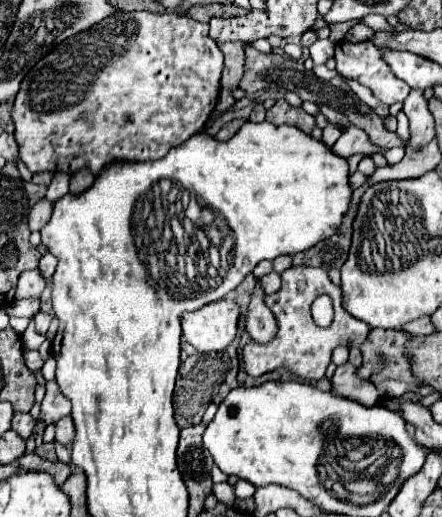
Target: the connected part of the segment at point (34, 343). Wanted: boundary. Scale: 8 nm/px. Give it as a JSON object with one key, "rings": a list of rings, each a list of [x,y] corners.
{"rings":[[[34,317],[30,319],[30,323],[21,337],[25,347],[30,350],[38,350],[42,342],[46,339],[44,335],[40,335],[36,332]]]}

